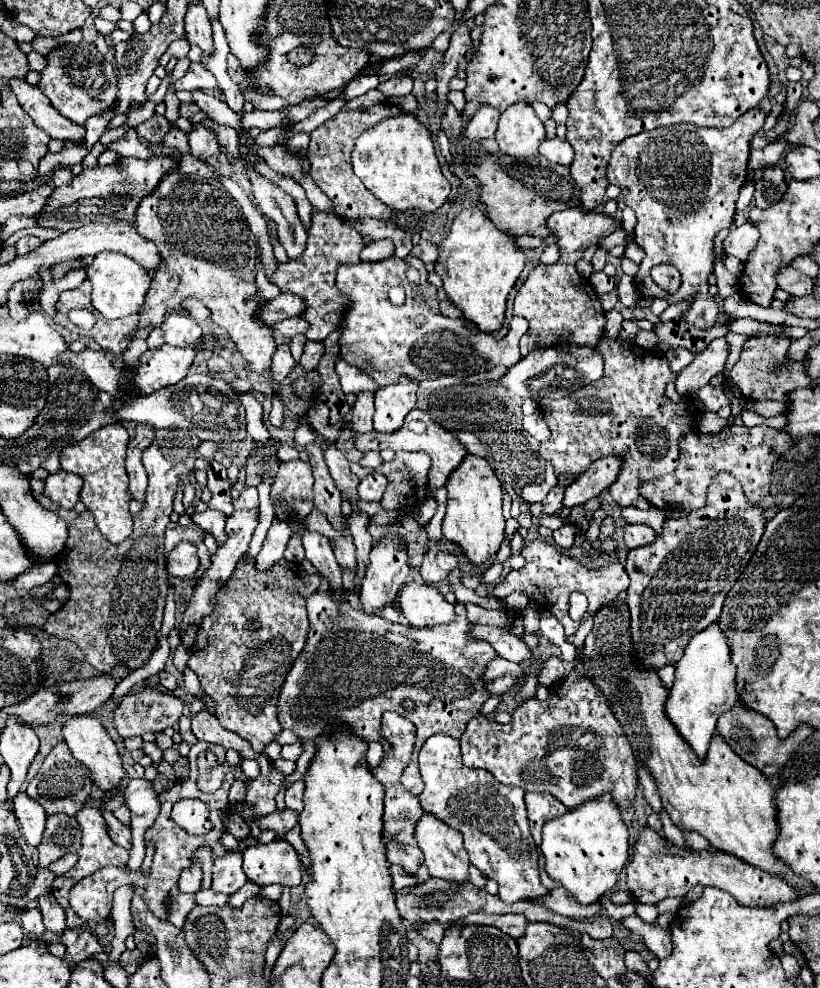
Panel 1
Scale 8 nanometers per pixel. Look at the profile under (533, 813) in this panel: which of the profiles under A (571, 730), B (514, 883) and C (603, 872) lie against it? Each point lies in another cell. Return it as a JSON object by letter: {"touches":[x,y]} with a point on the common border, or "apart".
{"A":{"touches":[552,796]},"B":{"touches":[528,822]},"C":{"touches":[544,825]}}

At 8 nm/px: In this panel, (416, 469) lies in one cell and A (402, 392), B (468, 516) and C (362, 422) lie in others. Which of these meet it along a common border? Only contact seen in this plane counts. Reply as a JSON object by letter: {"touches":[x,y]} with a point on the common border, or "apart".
{"A":"apart","B":"apart","C":"apart"}

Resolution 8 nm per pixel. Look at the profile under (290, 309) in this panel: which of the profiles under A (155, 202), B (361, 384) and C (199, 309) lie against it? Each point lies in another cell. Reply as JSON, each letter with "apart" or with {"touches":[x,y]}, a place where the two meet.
{"A":{"touches":[261,320]},"B":"apart","C":"apart"}

